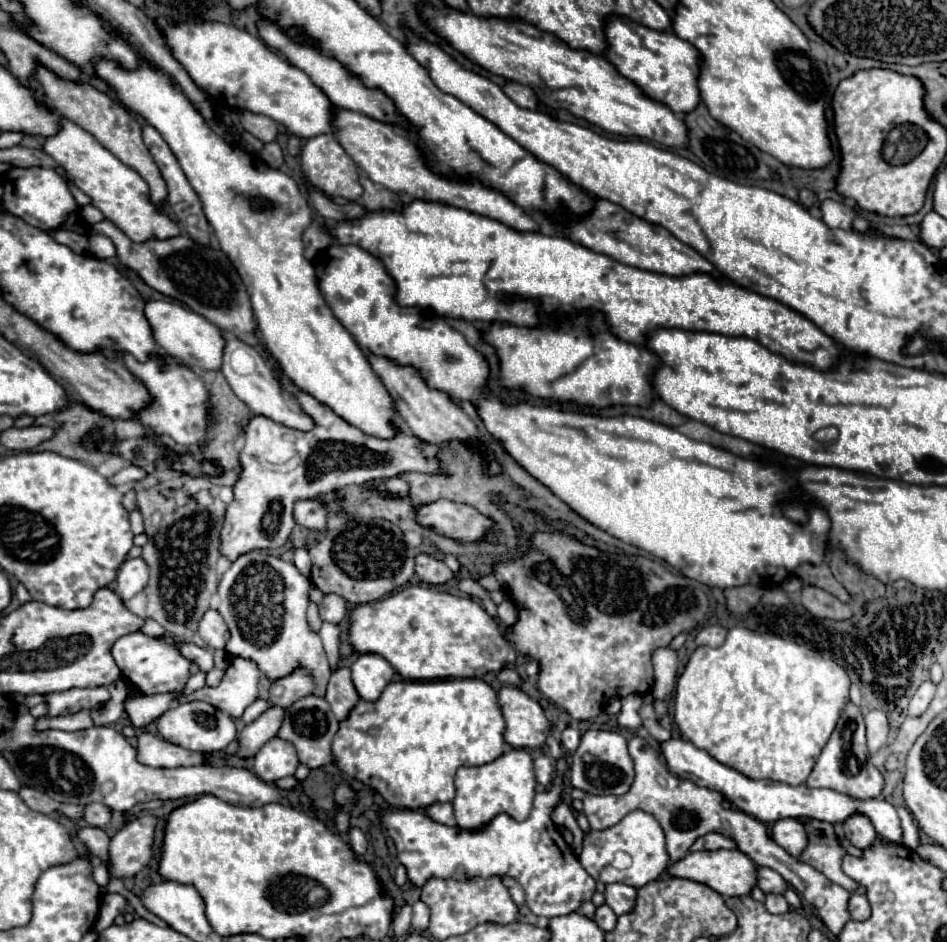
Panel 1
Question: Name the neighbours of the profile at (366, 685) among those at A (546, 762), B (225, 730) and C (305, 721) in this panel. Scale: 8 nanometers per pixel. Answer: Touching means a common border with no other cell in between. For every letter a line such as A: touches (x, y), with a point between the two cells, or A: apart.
A: apart
B: apart
C: apart

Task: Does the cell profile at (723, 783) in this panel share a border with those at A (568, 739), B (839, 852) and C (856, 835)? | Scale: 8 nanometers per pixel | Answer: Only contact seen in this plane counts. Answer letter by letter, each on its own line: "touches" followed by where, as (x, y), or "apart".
A: apart
B: touches (818, 820)
C: touches (868, 820)

